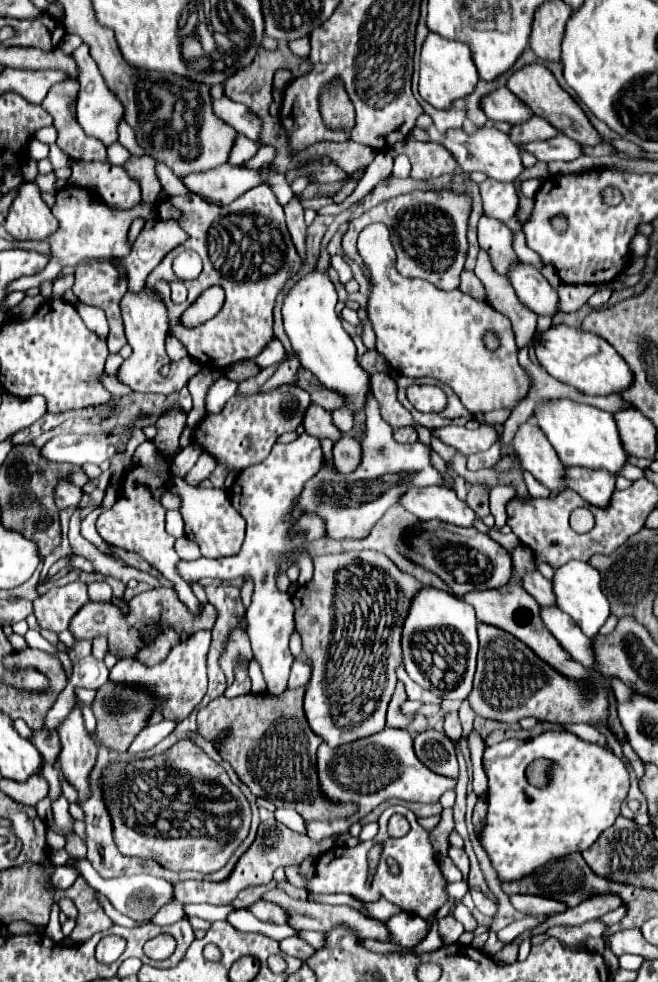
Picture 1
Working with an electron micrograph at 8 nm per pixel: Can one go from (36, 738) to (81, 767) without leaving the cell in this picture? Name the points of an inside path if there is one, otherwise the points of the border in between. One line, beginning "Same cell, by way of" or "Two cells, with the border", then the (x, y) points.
Two cells, with the border (54, 765), (56, 764), (56, 756), (59, 756), (60, 753), (60, 739), (57, 731)

